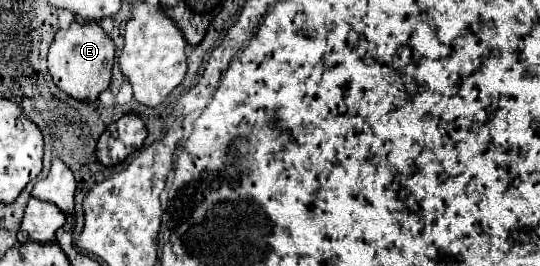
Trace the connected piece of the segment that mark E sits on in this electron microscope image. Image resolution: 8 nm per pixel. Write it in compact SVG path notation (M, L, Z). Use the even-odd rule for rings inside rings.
M73 23L69 29L59 29L55 41L49 47L47 67L53 77L53 83L67 93L69 97L81 103L97 101L99 93L105 91L111 83L111 69L115 61L115 45L105 35L105 31L93 23Z

